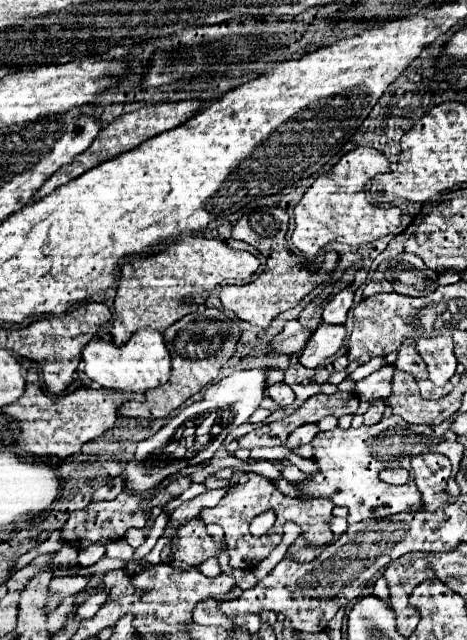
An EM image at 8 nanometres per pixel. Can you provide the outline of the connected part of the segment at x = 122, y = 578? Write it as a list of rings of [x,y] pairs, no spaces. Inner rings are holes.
[[[114,569],[114,571],[108,571],[104,577],[102,577],[102,583],[106,587],[106,593],[110,597],[120,597],[120,593],[130,593],[130,589],[134,589],[130,585],[130,577],[124,573],[124,569]]]

